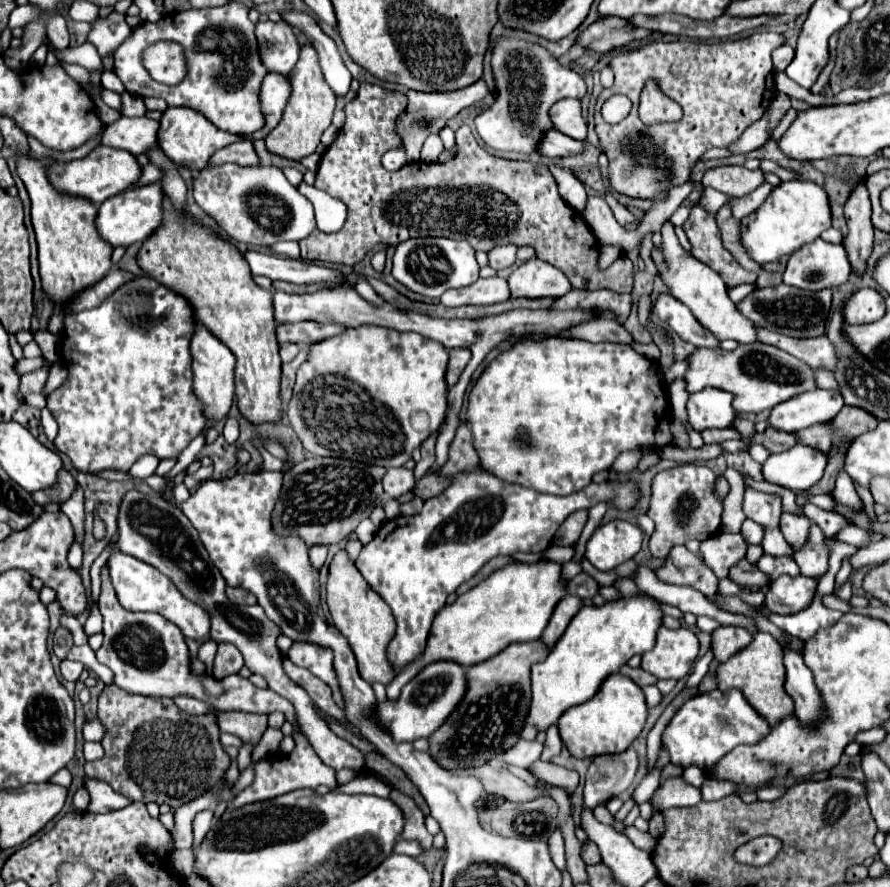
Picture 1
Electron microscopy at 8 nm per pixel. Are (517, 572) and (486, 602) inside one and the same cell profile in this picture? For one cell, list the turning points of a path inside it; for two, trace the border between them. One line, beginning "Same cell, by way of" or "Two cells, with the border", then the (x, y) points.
Same cell, by way of (505, 580)

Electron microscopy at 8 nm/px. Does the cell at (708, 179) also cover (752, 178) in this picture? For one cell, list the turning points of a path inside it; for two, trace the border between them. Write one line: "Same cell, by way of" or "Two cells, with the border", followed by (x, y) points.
Same cell, by way of (729, 170)

